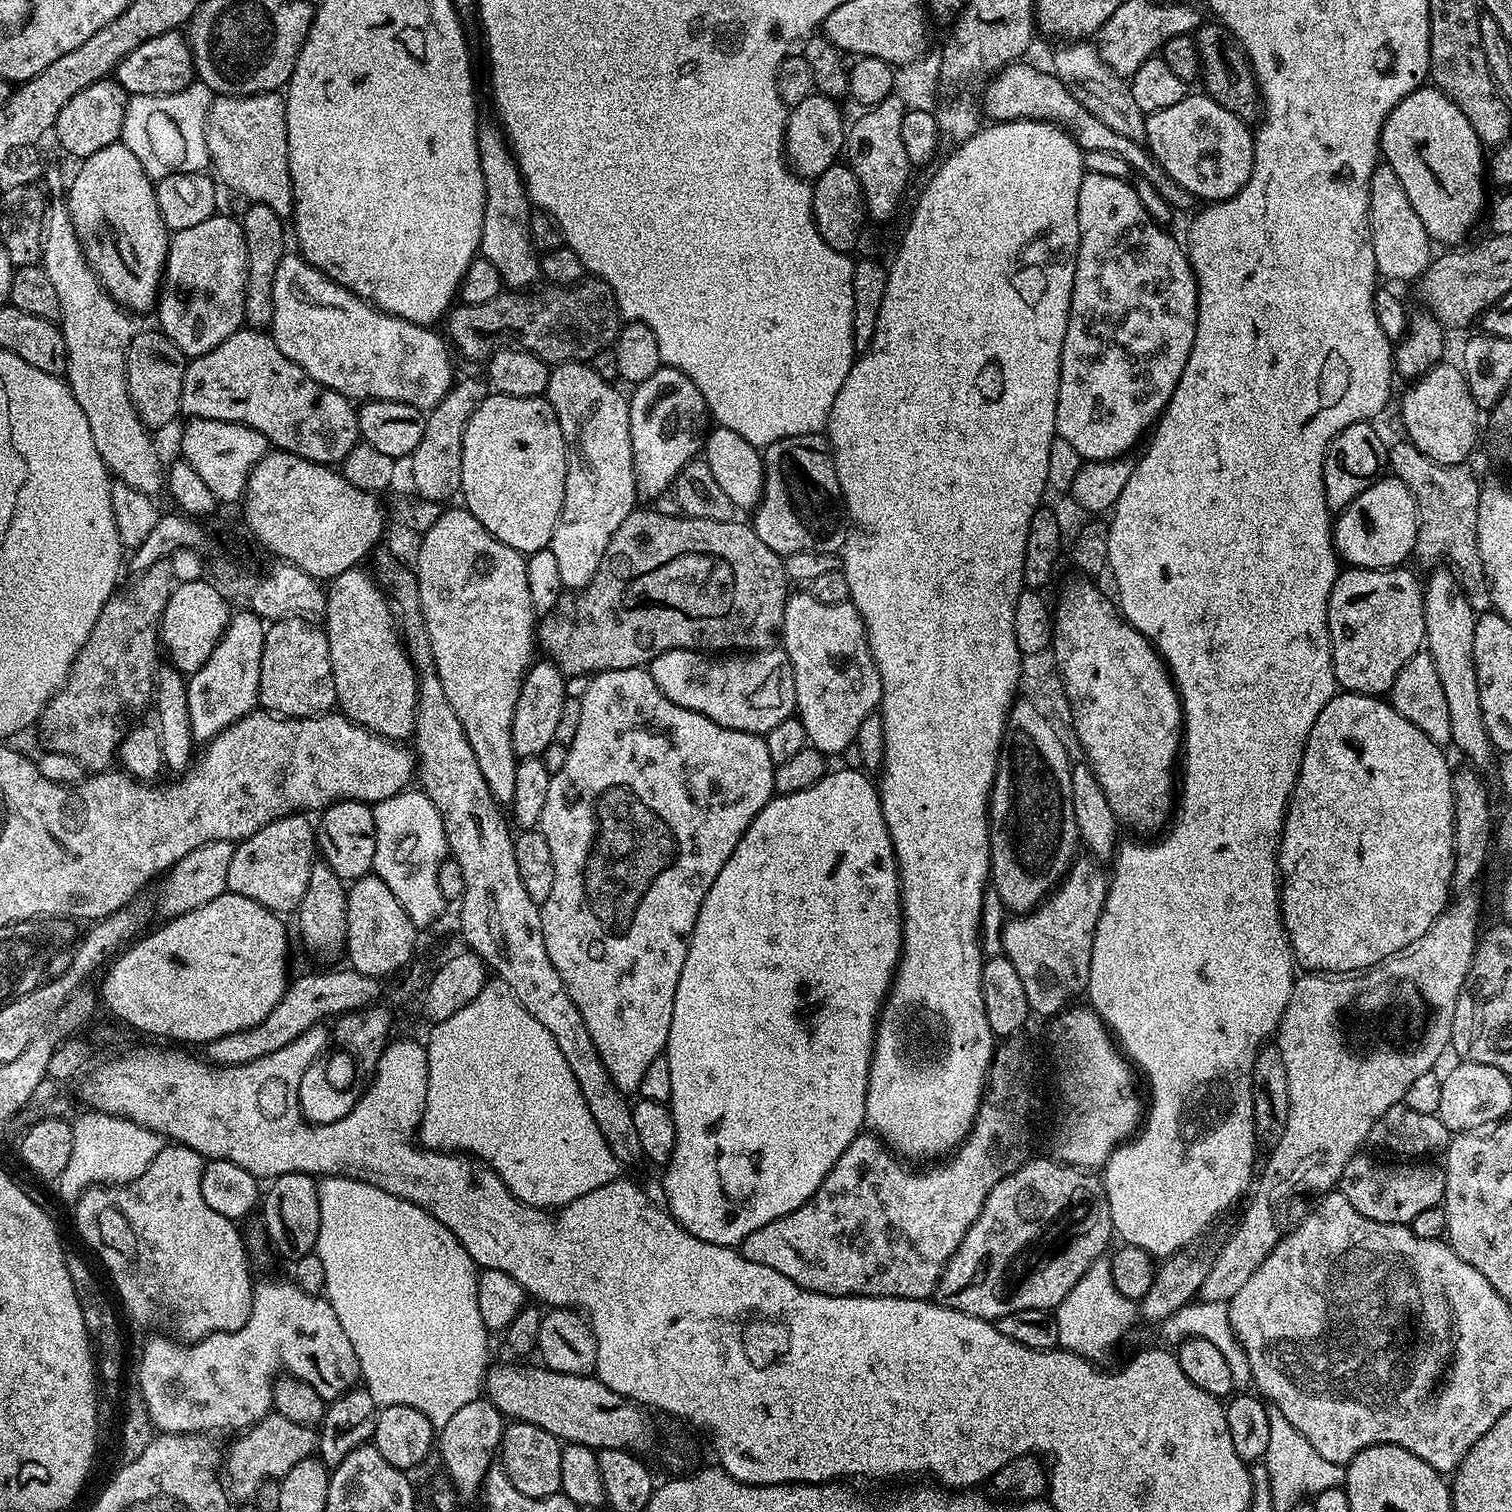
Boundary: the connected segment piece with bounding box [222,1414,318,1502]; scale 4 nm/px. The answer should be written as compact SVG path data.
M269 1414L252 1425L243 1434L237 1435L232 1449L226 1452L222 1464L223 1475L228 1475L226 1488L233 1497L251 1501L260 1484L279 1481L290 1470L290 1466L302 1462L302 1458L313 1455L318 1448L318 1436L309 1425L292 1422L279 1414Z

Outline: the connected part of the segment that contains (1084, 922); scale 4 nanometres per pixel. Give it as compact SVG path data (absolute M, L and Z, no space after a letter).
M1073 859L1071 868L1063 880L1045 896L1043 902L1031 912L1016 914L1004 925L1004 955L1014 962L1018 978L1022 978L1022 990L1026 990L1028 1007L1040 1016L1055 1017L1073 1003L1075 996L1085 995L1090 978L1090 954L1094 946L1094 930L1108 897L1109 877L1103 872L1101 861Z

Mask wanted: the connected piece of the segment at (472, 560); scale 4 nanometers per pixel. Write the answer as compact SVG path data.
M463 506L445 507L438 522L422 533L419 540L420 549L414 563L420 591L419 615L424 616L422 628L428 633L436 676L442 682L442 690L446 690L450 706L454 706L454 714L458 714L458 722L462 722L466 742L470 742L470 750L474 750L474 758L478 758L478 770L482 770L490 794L497 804L511 805L514 770L518 763L512 741L514 706L518 706L524 676L534 660L534 613L530 602L530 582L526 582L528 561L510 546L498 542L498 538L488 533L486 526L482 526L482 522L478 522L478 518Z

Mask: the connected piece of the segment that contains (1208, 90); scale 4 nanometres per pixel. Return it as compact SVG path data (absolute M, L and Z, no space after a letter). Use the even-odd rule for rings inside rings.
M1216 22L1211 23L1201 23L1194 33L1200 59L1199 79L1204 80L1203 91L1211 100L1218 102L1218 106L1230 110L1245 122L1251 121L1251 116L1255 117L1258 112L1258 89L1252 68L1248 65L1248 57L1234 37L1228 33L1227 28Z

